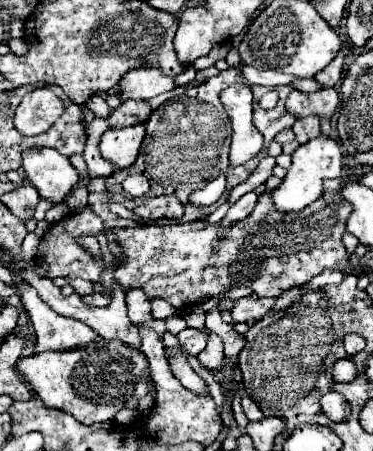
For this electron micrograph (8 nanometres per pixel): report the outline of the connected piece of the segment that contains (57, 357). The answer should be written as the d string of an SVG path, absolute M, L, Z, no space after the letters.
M100 339L76 351L34 353L18 361L18 371L46 407L62 409L84 425L110 421L124 407L136 409L138 401L154 389L142 351L132 351L120 341Z

